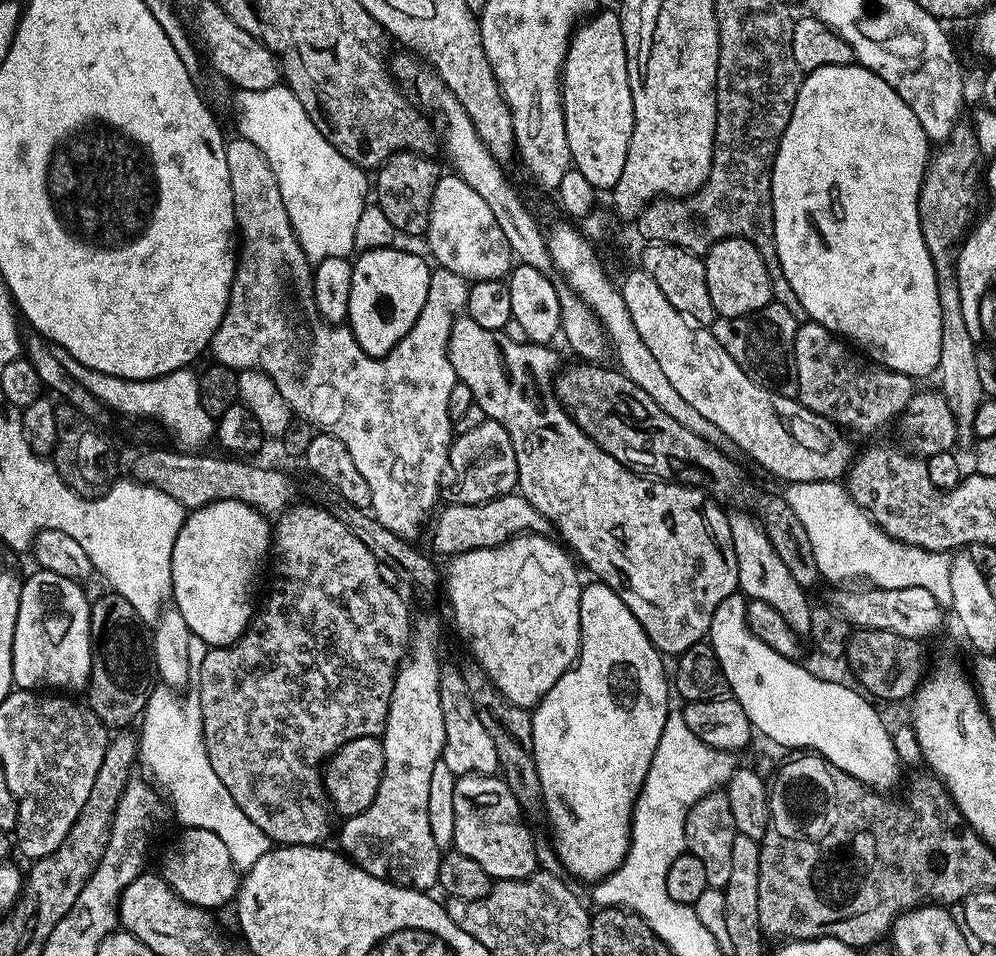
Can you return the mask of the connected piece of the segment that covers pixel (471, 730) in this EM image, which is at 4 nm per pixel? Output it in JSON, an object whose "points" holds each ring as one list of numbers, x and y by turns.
{"points":[[448,667,440,673,440,713,444,723,442,763,450,766,456,777,493,775,500,767,498,750,494,750,494,741,490,734,486,734,482,721,474,710,474,702,470,698,463,675]]}

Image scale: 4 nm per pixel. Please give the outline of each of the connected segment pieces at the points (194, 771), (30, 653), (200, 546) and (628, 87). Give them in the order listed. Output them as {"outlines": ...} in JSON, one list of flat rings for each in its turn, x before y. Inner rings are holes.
{"outlines":[[[163,684,153,687,140,718,144,722,138,736,141,765,148,768,149,777,163,789,166,796,168,791,171,811,172,808,176,811,181,825,219,832,233,865,240,870,250,869,258,858,262,858,262,854,270,851,270,841,267,834,258,830,258,826,242,814,230,790,223,785,222,778,215,774,206,753,199,695,194,692,186,694]],[[36,570,29,580,25,579,20,586,20,605,18,606,18,618,14,626,14,642,12,643,12,683,20,690,63,690,68,694,76,694,79,690,87,689,88,679,92,677,92,643,90,642,90,600,84,597,83,587,72,582,65,582,62,577,53,572]],[[216,500,213,504,207,504,205,508,197,508,189,511,184,518,184,524,178,530,178,538,174,542,172,551,172,591,171,599,174,601,174,607,181,612,186,620,186,625,192,635,200,638,209,646,219,646,221,644,232,644,244,633,248,626,248,621,254,615,254,604,252,608,252,579,256,576,256,571,260,568,260,563,265,563,266,557,270,552,270,520,263,512,257,512,248,504,243,504,238,500]],[[615,11,599,12,575,29,564,58,562,91,571,163,592,188,611,190,618,178,622,178,622,166,626,166,634,126,634,102,632,80,628,76,630,58,626,54,620,17],[616,84,620,84,624,93,612,93]]]}

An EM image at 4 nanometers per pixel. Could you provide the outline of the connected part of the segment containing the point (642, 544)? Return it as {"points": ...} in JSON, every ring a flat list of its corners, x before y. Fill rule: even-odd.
{"points":[[460,314,453,319,452,329,450,330,450,334,448,335,448,357,450,358,450,366,454,366,454,370,456,371,456,379,459,381,461,385,464,384,468,387,468,392,470,395,476,399,476,404,481,408,485,413,483,414,487,419,493,420,494,422,501,423,502,426,505,427,506,433,510,436,510,442,513,443,513,448,517,454,517,485,519,495,522,495,542,513,545,518,548,520,549,525,554,526,560,531,559,539,561,541,567,540,567,547,571,549,573,553,577,557,580,556,589,556,588,564,593,572,595,579,597,581,603,582,605,584,609,584,616,593,620,595,622,598,622,602,626,602,626,606,634,615,638,618,638,622,642,626,642,630,646,635,650,638,650,642,656,647,656,651,663,654,665,657,672,656,671,658,679,657,680,653,685,652,686,650,690,650,690,646,694,646,695,644,701,643,707,637,708,627,710,626,710,622,712,621,712,615,714,614,714,610,718,610,718,602,722,602,722,598,726,598,730,593,737,591,740,579,738,578,738,562,736,561,736,555,734,554,734,546,732,545,732,535,730,534,730,526,728,525,728,512,725,511,723,507,717,501,710,498,709,493,705,491,705,489,699,486,693,486,691,484,685,484,684,476,676,476,669,475,666,472,659,477,647,477,643,473,633,472,632,469,626,467,624,464,620,464,612,457,610,454,606,454,603,450,598,447,594,441,590,437,588,437,582,429,580,429,577,424,572,421,571,416,568,415,567,412,564,411,563,406,559,403,556,398,556,393,553,391,553,379,554,373,561,367,562,362,560,362,559,358,556,357,556,352,552,349,552,346,545,346,543,344,534,344,531,342,525,342,523,339,515,340,512,336,507,336,509,333,507,331,501,330,495,332,494,330,486,330,486,326,478,326,478,322,474,322,467,316,466,314]]}

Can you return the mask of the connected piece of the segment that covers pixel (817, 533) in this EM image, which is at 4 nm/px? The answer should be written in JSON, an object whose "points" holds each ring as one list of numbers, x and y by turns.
{"points":[[835,480,789,483,786,489,790,510,798,514,798,522,802,522,806,538,810,538,810,546,814,546,821,577,826,580,860,579,860,582,886,590,918,586,930,590,941,606,951,605,949,553,931,552,888,535,853,502,843,483]]}

